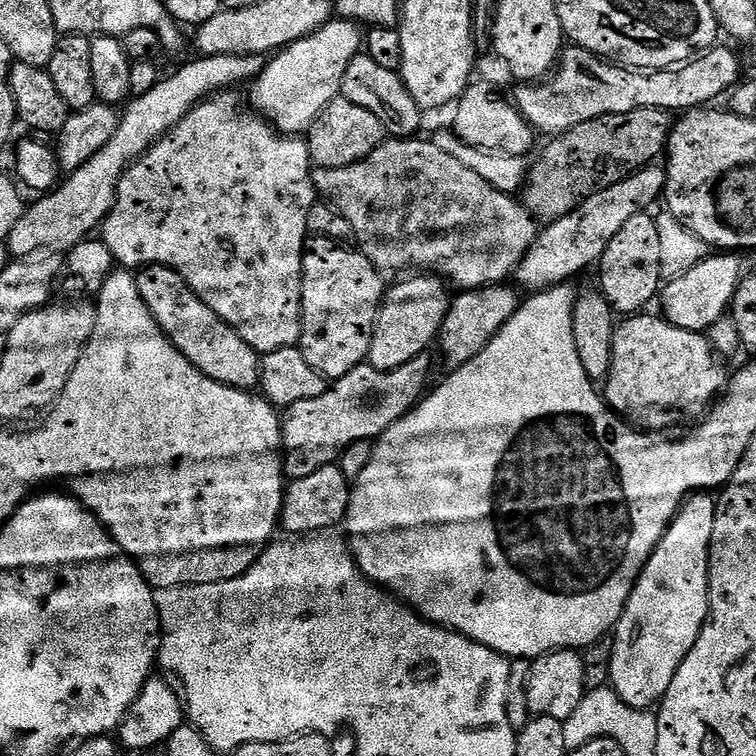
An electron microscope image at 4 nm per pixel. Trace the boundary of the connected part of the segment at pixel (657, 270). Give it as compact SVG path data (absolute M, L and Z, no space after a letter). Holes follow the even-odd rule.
M648 212L634 214L610 238L610 246L602 254L598 265L600 271L599 291L611 304L613 313L640 314L645 311L648 303L657 299L662 288L662 245L658 239L656 216ZM624 312L624 313L620 313Z

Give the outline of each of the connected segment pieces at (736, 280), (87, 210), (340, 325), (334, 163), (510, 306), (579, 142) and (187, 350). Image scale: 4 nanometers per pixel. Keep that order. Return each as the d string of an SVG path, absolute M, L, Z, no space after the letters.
M710 254L680 276L671 277L658 296L663 319L691 332L707 333L719 320L725 319L732 299L745 275L744 264L736 254Z
M200 56L195 59L182 65L177 72L169 76L167 73L154 90L146 90L146 94L129 99L120 112L114 138L110 138L90 162L78 166L63 183L25 207L22 218L18 218L18 226L10 230L6 241L13 257L21 258L45 250L67 250L79 240L89 239L95 233L92 231L95 228L97 231L110 214L116 200L116 186L134 160L140 159L175 124L182 122L200 101L236 86L232 84L255 80L266 63L262 56Z
M324 236L309 239L302 262L302 330L299 349L302 358L329 381L342 379L365 363L376 325L376 315L384 302L385 277L352 246L341 246Z
M336 96L322 114L308 129L306 133L306 143L308 153L316 168L341 168L350 166L354 162L362 162L378 146L382 146L386 139L386 133L382 122L378 122L375 114L370 114L366 106L354 106L344 96Z
M487 284L485 288L469 288L453 295L448 305L448 313L440 327L438 349L445 369L460 368L470 358L474 358L510 322L510 318L520 307L521 297L516 297L515 287Z
M630 110L630 114L606 114L590 122L582 122L568 132L549 139L540 152L540 160L532 160L528 169L528 178L522 189L522 200L529 212L540 222L551 222L570 214L579 204L586 202L595 192L614 182L647 168L665 155L668 136L672 132L674 116L671 112L654 110Z
M145 264L135 273L138 292L158 326L168 335L173 346L199 372L219 384L252 390L260 383L261 353L254 351L225 320L218 318L173 268L161 264Z

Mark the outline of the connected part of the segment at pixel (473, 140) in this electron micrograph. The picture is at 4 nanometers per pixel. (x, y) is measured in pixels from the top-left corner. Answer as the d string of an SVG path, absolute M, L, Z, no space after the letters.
M469 83L468 89L455 101L456 117L453 118L451 127L456 137L487 152L527 157L532 148L534 130L522 118L511 99L503 100L490 85L476 83Z

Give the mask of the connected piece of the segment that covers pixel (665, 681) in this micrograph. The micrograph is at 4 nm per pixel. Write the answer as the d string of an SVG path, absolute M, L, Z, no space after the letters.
M693 494L684 501L672 525L658 542L658 546L650 554L640 577L632 587L630 598L624 607L614 629L616 641L612 644L612 680L611 688L618 698L631 708L651 709L663 700L666 690L670 690L670 682L674 682L674 674L678 674L678 666L694 650L694 642L698 642L698 634L702 634L702 626L708 620L708 551L710 538L714 534L714 514L716 500L708 494Z

